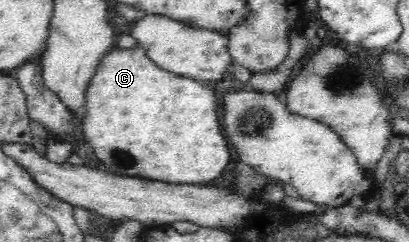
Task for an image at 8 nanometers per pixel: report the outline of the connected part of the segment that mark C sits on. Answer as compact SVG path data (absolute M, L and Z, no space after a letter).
M138 45L108 52L85 98L82 134L110 172L188 185L216 179L230 163L214 91L202 81L158 67Z

